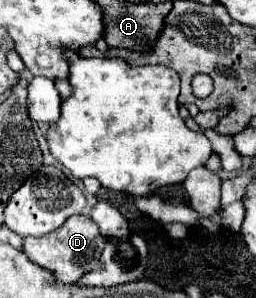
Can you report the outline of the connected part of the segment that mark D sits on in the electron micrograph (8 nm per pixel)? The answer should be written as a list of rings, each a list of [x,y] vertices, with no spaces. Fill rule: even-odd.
[[[69,216],[63,222],[63,226],[59,226],[57,230],[41,238],[31,238],[31,236],[25,238],[23,250],[31,258],[31,262],[55,272],[55,276],[61,282],[77,282],[83,274],[91,270],[93,264],[97,264],[105,244],[107,244],[107,238],[103,238],[103,234],[99,232],[99,228],[89,216]]]

